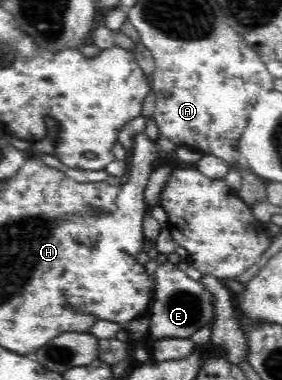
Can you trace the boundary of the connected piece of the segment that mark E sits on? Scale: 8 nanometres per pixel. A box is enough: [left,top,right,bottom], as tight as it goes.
[148,260,216,339]

